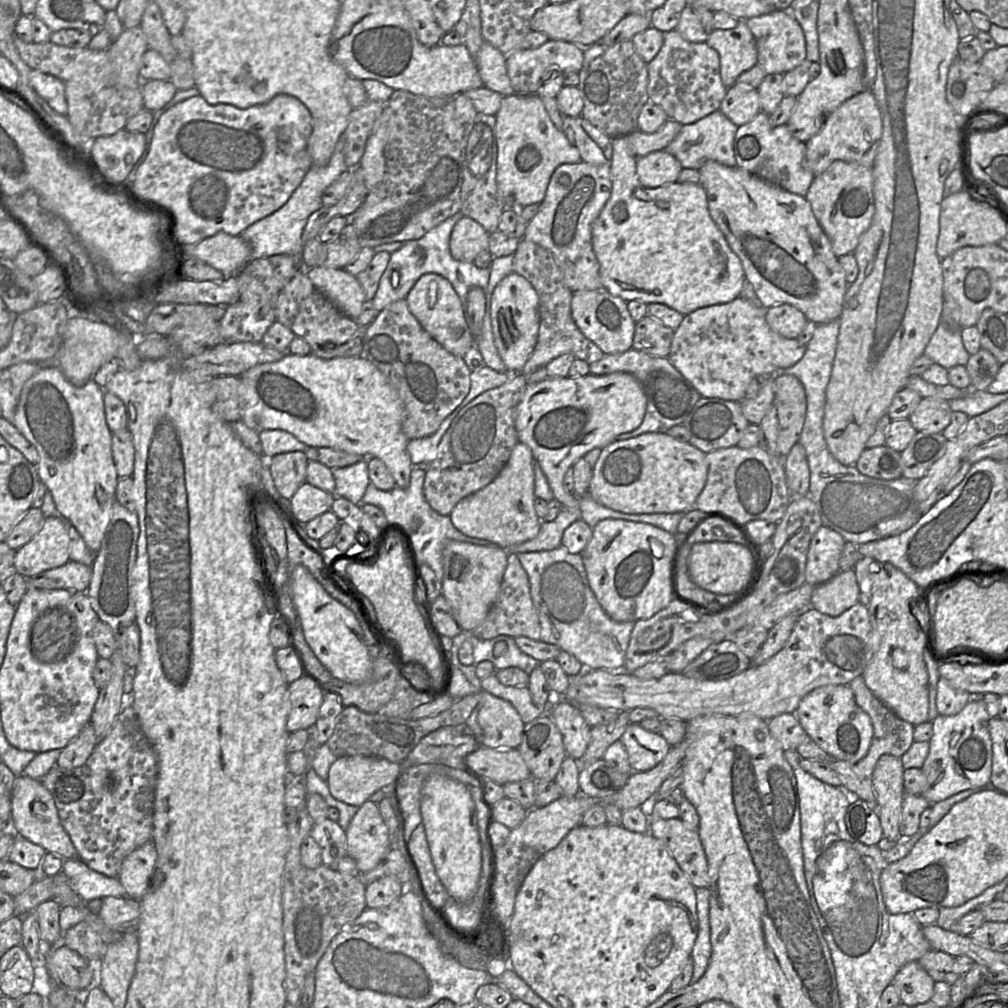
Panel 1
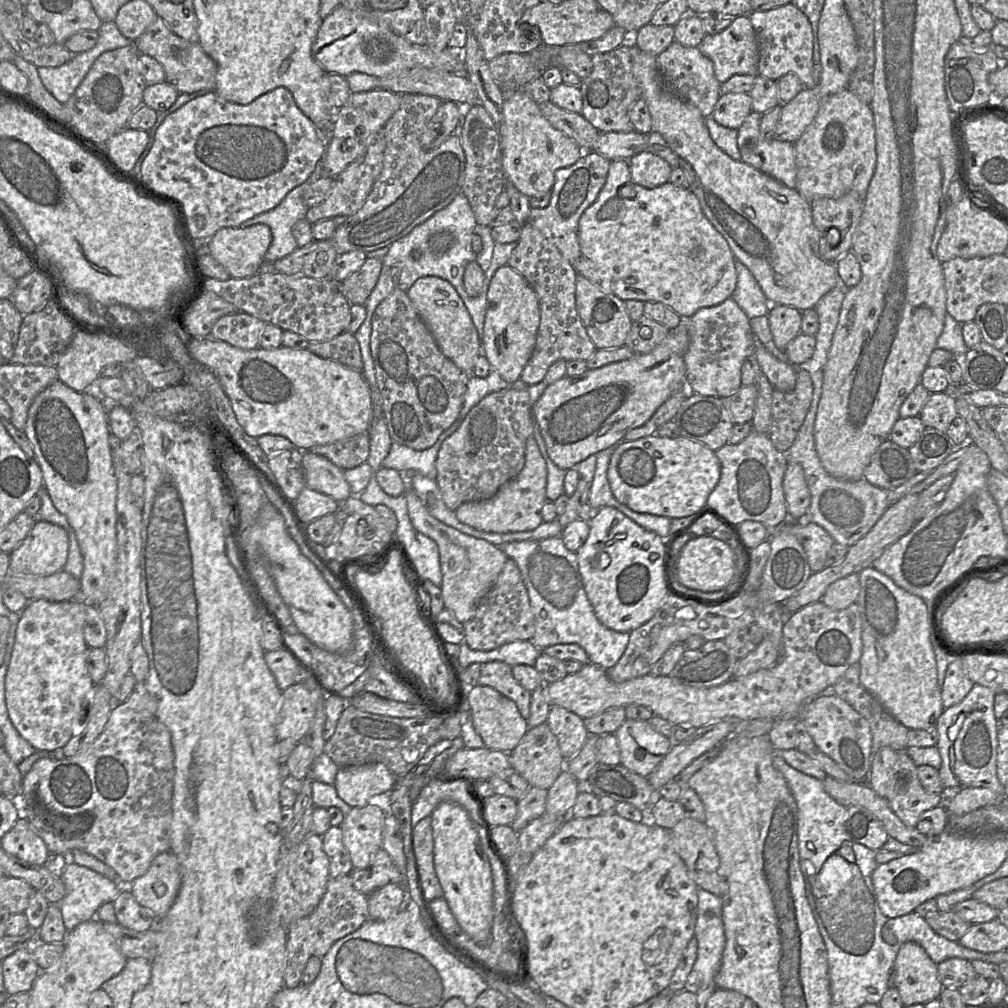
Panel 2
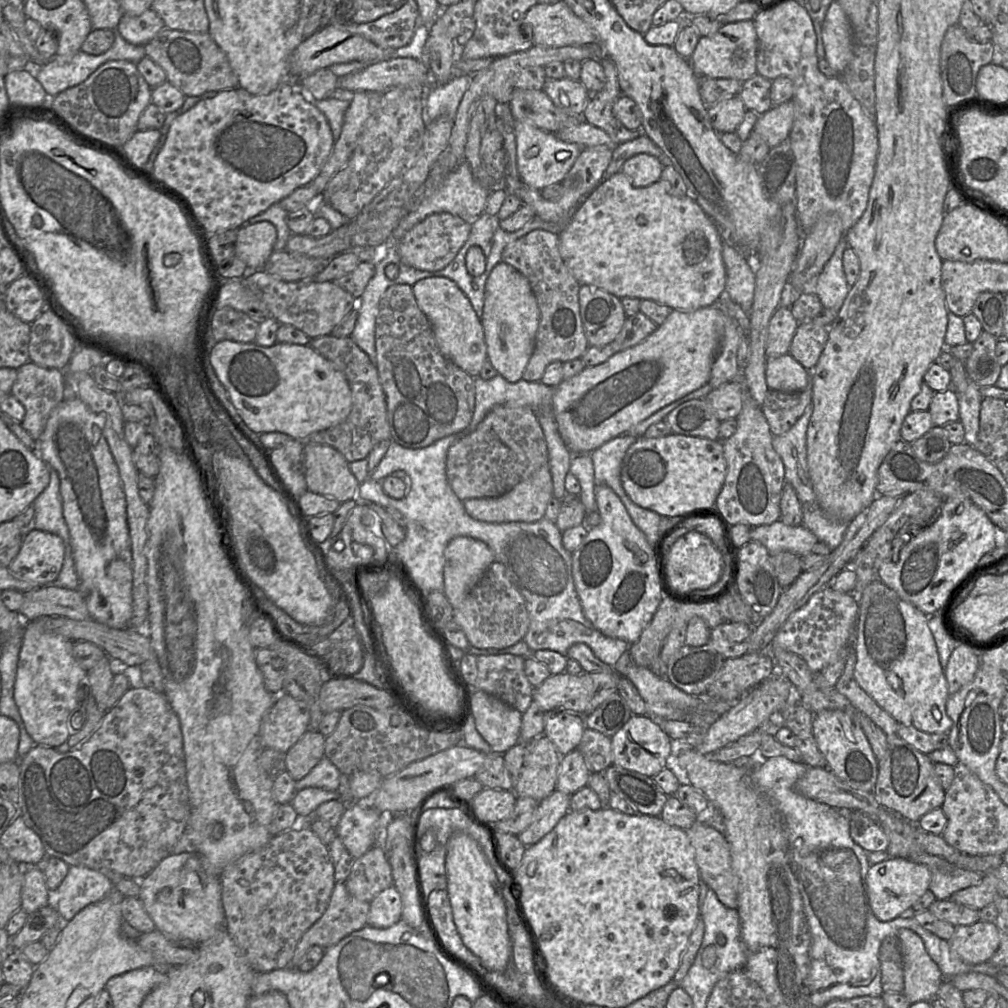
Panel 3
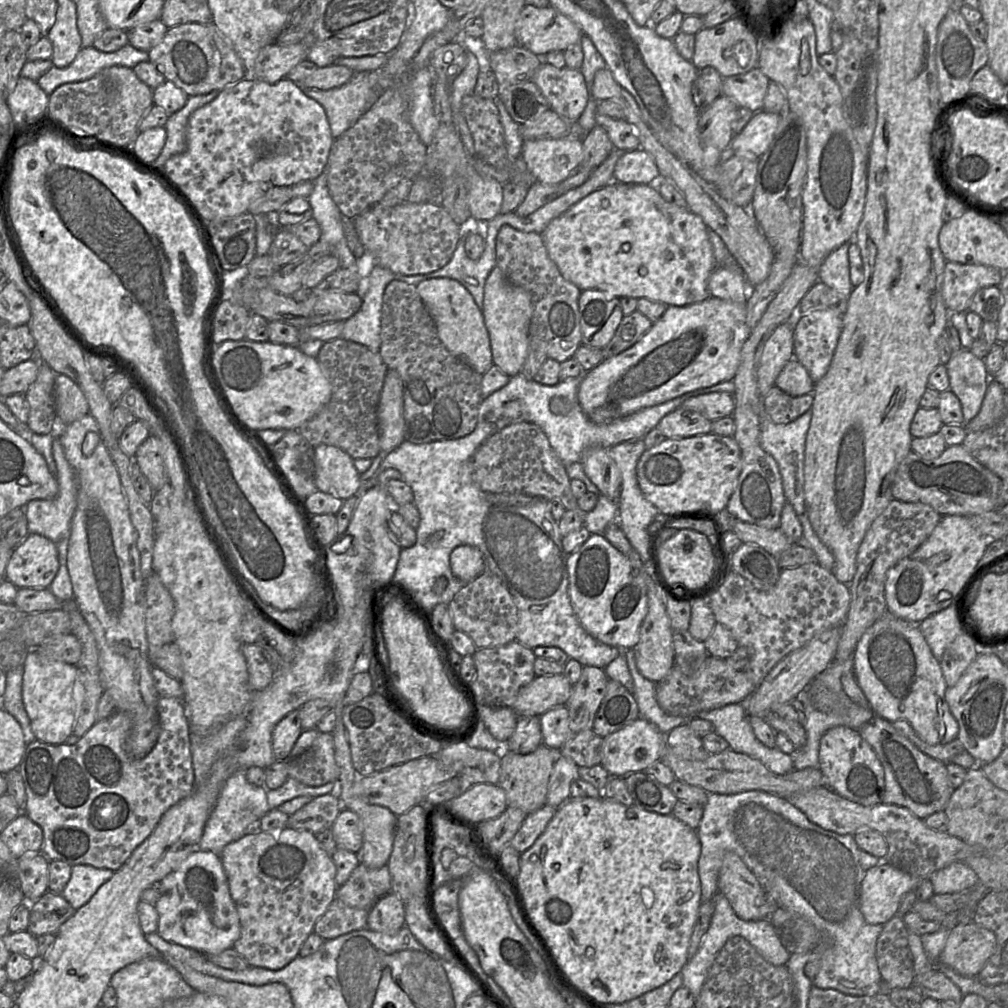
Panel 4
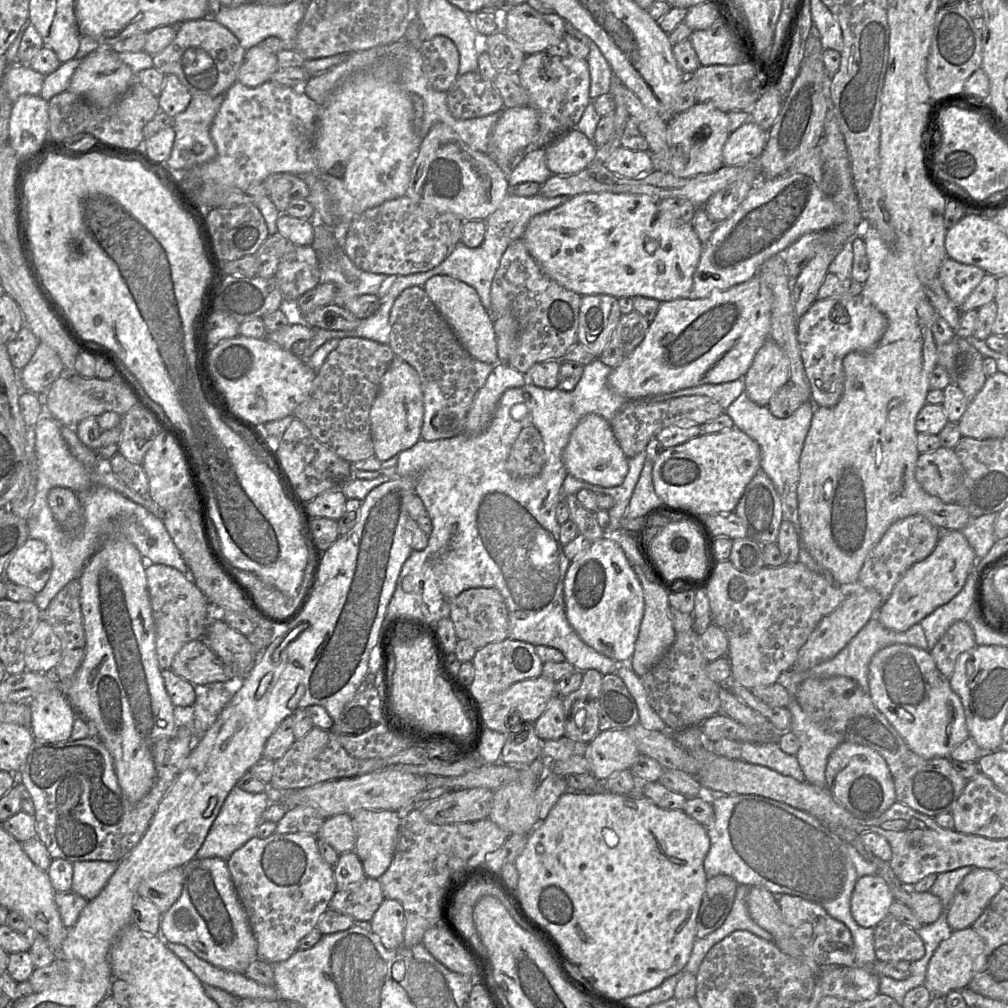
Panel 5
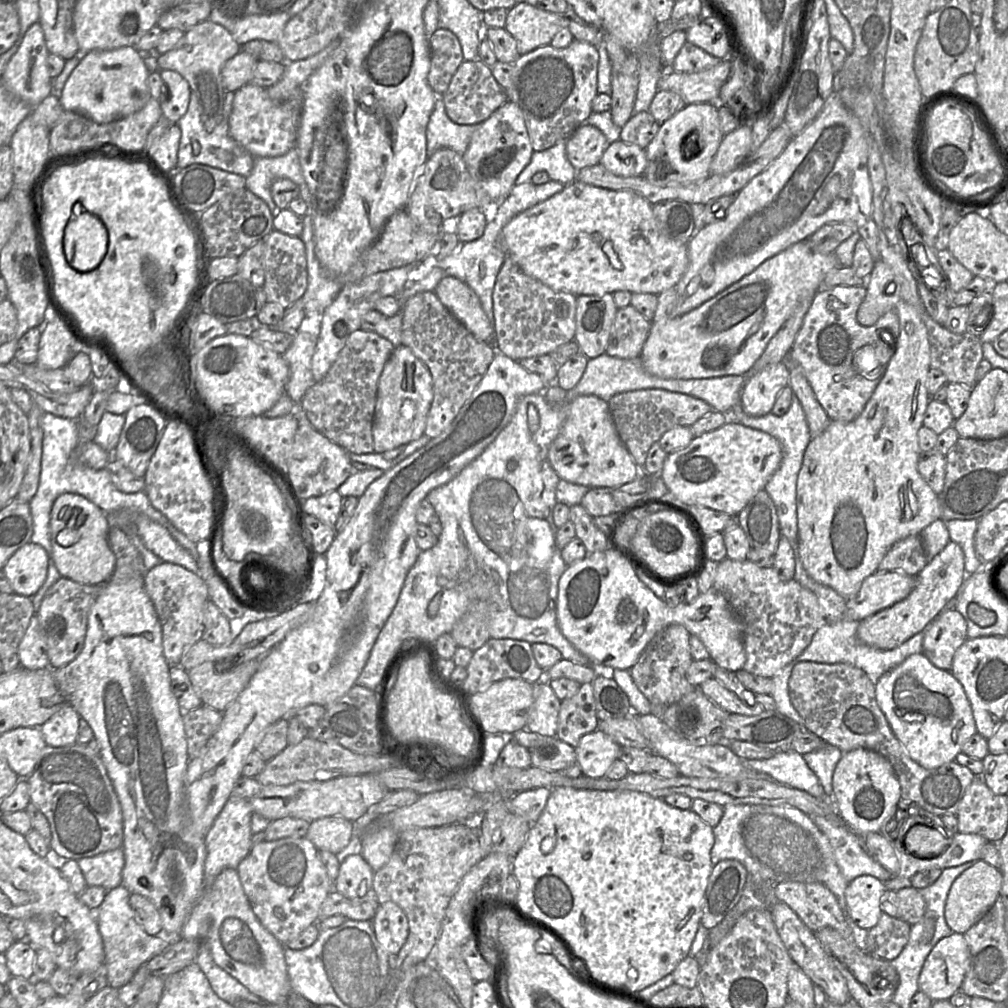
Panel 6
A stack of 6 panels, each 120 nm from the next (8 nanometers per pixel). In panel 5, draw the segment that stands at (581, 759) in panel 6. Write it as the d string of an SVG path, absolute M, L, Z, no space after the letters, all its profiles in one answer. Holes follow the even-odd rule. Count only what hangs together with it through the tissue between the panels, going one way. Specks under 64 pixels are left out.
M630 729L600 731L588 743L585 753L599 782L605 782L615 771L631 769L639 755Z

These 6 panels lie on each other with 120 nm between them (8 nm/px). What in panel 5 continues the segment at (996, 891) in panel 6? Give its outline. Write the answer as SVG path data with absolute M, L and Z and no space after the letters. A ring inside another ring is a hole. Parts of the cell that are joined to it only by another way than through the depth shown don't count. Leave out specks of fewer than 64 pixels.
M974 868L956 888L947 917L951 929L971 927L1002 887L994 870Z

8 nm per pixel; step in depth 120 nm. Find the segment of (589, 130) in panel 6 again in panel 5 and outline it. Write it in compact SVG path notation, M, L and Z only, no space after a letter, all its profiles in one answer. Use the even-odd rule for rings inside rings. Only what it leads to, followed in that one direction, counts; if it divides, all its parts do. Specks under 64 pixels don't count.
M573 128L545 147L546 164L553 175L572 175L587 168L597 153L595 144Z

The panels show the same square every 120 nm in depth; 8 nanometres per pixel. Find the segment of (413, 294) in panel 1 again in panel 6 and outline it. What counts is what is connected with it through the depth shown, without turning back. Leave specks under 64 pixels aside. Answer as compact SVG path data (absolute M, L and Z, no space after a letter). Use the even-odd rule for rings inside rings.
M447 276L440 280L434 293L477 340L492 344L494 327L478 296L466 283L456 277Z

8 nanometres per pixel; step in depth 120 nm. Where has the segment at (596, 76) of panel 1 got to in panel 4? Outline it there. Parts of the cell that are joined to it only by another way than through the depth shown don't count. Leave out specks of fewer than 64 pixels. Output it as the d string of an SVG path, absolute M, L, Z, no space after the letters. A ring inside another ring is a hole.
M596 112L595 121L606 130L615 150L631 151L640 148L637 129L625 119L613 119Z

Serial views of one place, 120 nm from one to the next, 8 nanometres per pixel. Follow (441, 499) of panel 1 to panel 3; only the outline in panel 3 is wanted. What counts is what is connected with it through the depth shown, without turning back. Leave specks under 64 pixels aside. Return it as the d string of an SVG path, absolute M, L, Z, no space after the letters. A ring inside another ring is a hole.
M497 405L472 433L449 448L446 475L452 490L462 501L494 498L509 492L548 462L547 442L536 412L530 406Z

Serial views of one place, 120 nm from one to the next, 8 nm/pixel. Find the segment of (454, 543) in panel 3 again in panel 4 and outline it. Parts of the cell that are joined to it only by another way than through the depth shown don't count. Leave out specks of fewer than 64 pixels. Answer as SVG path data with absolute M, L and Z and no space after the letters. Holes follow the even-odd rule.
M471 545L455 547L449 558L452 574L462 581L469 583L486 569L482 552Z

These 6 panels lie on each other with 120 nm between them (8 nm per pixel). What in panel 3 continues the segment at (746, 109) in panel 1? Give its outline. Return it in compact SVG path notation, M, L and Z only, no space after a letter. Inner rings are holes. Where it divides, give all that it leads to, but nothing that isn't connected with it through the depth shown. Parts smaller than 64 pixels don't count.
M738 95L726 97L708 108L707 115L717 133L735 132L744 118L746 107Z

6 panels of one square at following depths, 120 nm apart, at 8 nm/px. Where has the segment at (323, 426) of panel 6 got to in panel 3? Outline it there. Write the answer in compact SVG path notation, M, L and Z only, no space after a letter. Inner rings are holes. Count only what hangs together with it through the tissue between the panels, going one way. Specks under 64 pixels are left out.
M324 335L310 340L310 346L329 360L346 377L352 396L352 407L347 418L340 424L310 434L303 442L329 445L338 450L351 463L368 457L375 445L391 438L387 420L386 398L379 380L377 366L351 339Z

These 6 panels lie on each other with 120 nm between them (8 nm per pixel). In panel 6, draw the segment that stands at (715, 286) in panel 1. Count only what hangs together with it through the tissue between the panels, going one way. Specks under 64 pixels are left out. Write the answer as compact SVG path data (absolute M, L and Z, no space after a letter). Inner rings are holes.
M577 180L564 186L561 192L514 216L503 228L502 240L507 257L516 262L526 275L539 280L555 291L569 292L575 296L602 296L606 293L613 294L616 291L659 295L665 290L675 287L689 265L687 243L673 240L663 233L655 219L653 205L645 198L631 191L605 189Z

